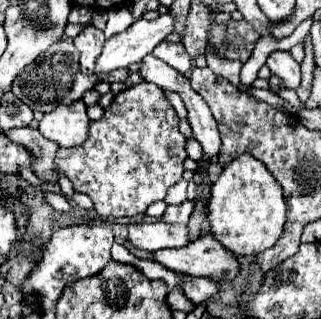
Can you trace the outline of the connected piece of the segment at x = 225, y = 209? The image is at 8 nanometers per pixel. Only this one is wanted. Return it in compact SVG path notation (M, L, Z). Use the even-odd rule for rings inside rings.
M244 153L226 165L218 181L212 185L208 221L214 239L234 255L258 255L270 249L284 231L286 203L282 187L262 161L254 159L250 153Z

